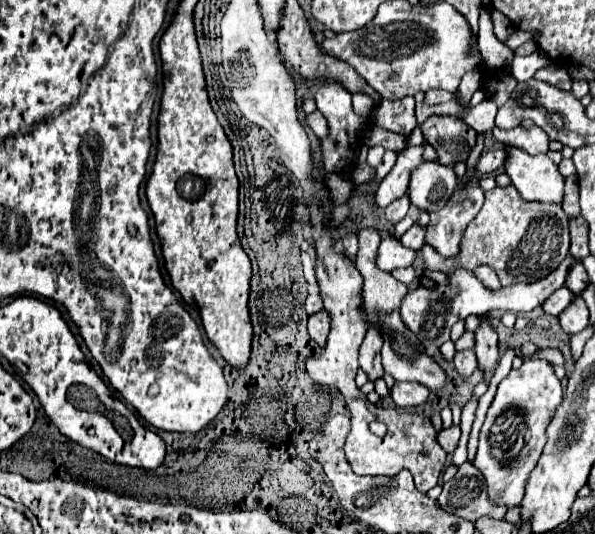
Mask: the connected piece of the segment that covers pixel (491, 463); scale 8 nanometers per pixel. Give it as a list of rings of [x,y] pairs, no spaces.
[[[544,359],[524,361],[518,371],[510,371],[498,385],[496,397],[488,409],[486,421],[480,429],[480,445],[474,459],[486,479],[488,499],[496,505],[506,505],[508,509],[520,507],[524,495],[524,481],[544,449],[544,433],[556,405],[560,405],[562,385],[554,375],[552,365]]]

